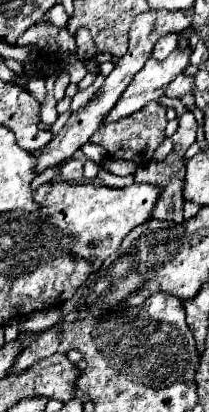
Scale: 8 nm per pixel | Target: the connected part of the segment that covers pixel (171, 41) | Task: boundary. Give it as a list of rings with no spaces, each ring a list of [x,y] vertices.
[[[166,33],[166,35],[162,35],[162,37],[156,41],[156,45],[154,45],[154,49],[152,49],[152,57],[154,57],[154,59],[166,59],[166,55],[168,55],[176,45],[178,45],[178,33]]]

